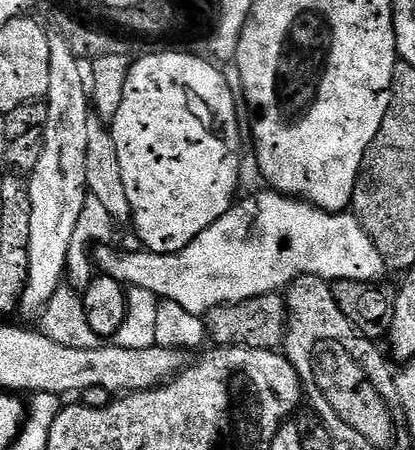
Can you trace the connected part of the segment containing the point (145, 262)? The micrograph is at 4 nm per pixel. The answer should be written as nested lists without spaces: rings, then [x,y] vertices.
[[[263,189],[259,199],[236,202],[217,221],[213,221],[209,229],[205,229],[177,253],[158,255],[146,249],[138,250],[114,251],[111,245],[99,245],[94,248],[93,262],[102,274],[128,288],[149,289],[149,293],[159,296],[160,300],[176,302],[189,313],[200,317],[226,303],[240,303],[258,295],[282,292],[302,275],[321,277],[328,281],[348,279],[369,283],[382,280],[385,274],[383,258],[381,253],[377,253],[377,245],[373,245],[354,214],[322,211],[311,203],[270,189]]]

